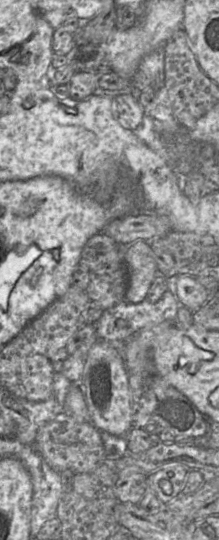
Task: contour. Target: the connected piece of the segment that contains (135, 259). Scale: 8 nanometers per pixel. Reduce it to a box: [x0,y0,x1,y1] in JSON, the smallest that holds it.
[124,241,159,303]

